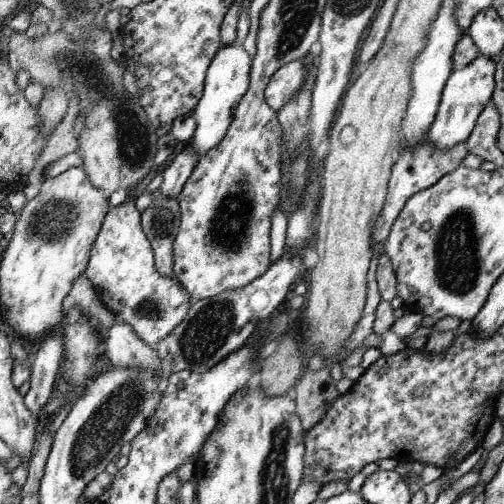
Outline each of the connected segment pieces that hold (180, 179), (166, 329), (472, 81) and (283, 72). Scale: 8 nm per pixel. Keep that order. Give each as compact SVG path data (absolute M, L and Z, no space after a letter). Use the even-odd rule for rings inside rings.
M187 143L186 148L174 158L164 172L164 180L159 188L160 197L176 199L182 192L185 182L190 178L194 167L198 164L199 154Z
M127 188L133 196L105 216L92 245L85 275L93 282L102 304L128 323L146 344L155 347L189 314L191 296L175 276L162 275L157 271L156 253L142 228L141 213L135 205L140 188Z
M478 52L474 60L464 68L452 71L444 85L434 122L428 132L433 147L445 151L467 140L476 126L478 115L492 98L495 87L495 66L496 60Z
M305 56L280 67L265 88L265 100L276 111L280 110L292 94L305 86Z

